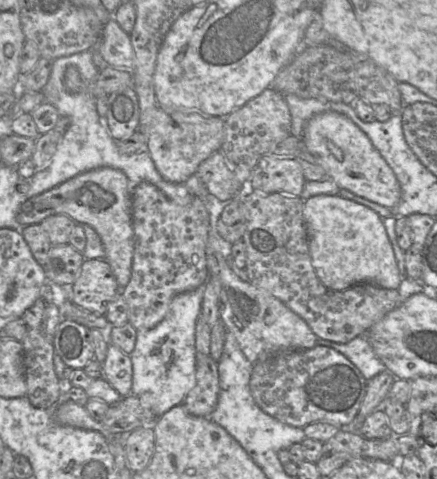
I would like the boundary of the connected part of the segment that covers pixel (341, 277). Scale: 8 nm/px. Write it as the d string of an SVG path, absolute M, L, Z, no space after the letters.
M317 195L304 201L311 263L321 283L332 291L357 284L398 289L402 276L383 219L370 208L339 195Z

